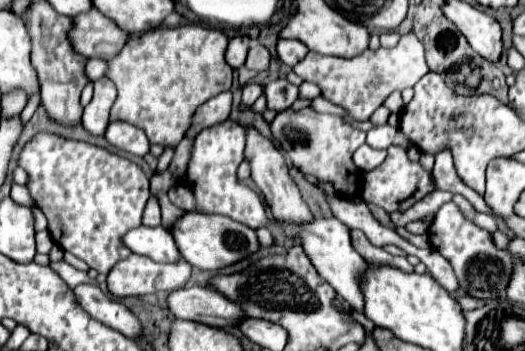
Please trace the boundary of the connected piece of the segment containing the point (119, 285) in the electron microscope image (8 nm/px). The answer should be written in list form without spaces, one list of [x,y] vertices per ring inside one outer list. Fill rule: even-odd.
[[[129,255],[127,259],[119,261],[109,277],[107,277],[107,287],[111,291],[111,295],[115,297],[139,297],[139,295],[147,295],[147,293],[155,293],[155,291],[175,291],[185,287],[185,283],[191,277],[191,263],[189,261],[175,261],[175,263],[157,263],[151,261],[149,257],[141,257],[141,255]]]

